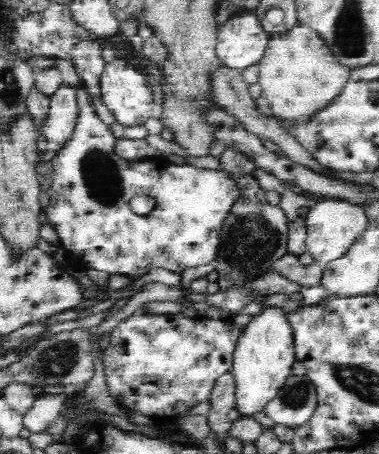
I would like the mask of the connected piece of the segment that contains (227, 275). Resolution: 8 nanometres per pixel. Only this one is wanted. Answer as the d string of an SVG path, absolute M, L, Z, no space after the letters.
M224 148L218 156L218 168L232 179L238 189L238 198L232 201L228 212L221 218L219 241L213 265L218 274L218 282L231 288L241 288L245 298L252 304L264 305L268 295L260 293L256 284L264 274L273 269L273 265L288 253L288 216L278 204L270 204L266 190L262 190L256 178L256 164L246 156L234 150Z

